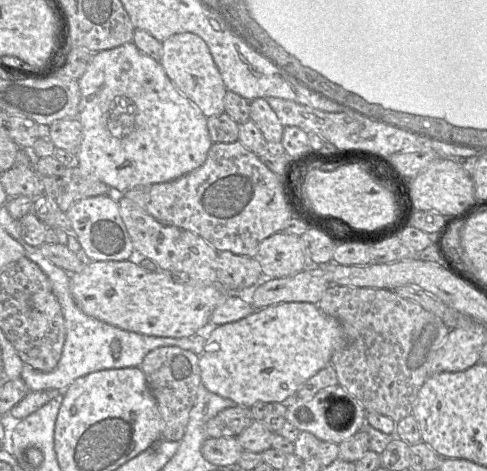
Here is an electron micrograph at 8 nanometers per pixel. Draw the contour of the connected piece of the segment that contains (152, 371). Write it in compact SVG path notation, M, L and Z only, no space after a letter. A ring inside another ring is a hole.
M161 346L146 354L140 368L157 400L164 420L162 439L180 442L185 434L190 411L195 404L198 387L201 384L199 356L191 350L177 346Z

